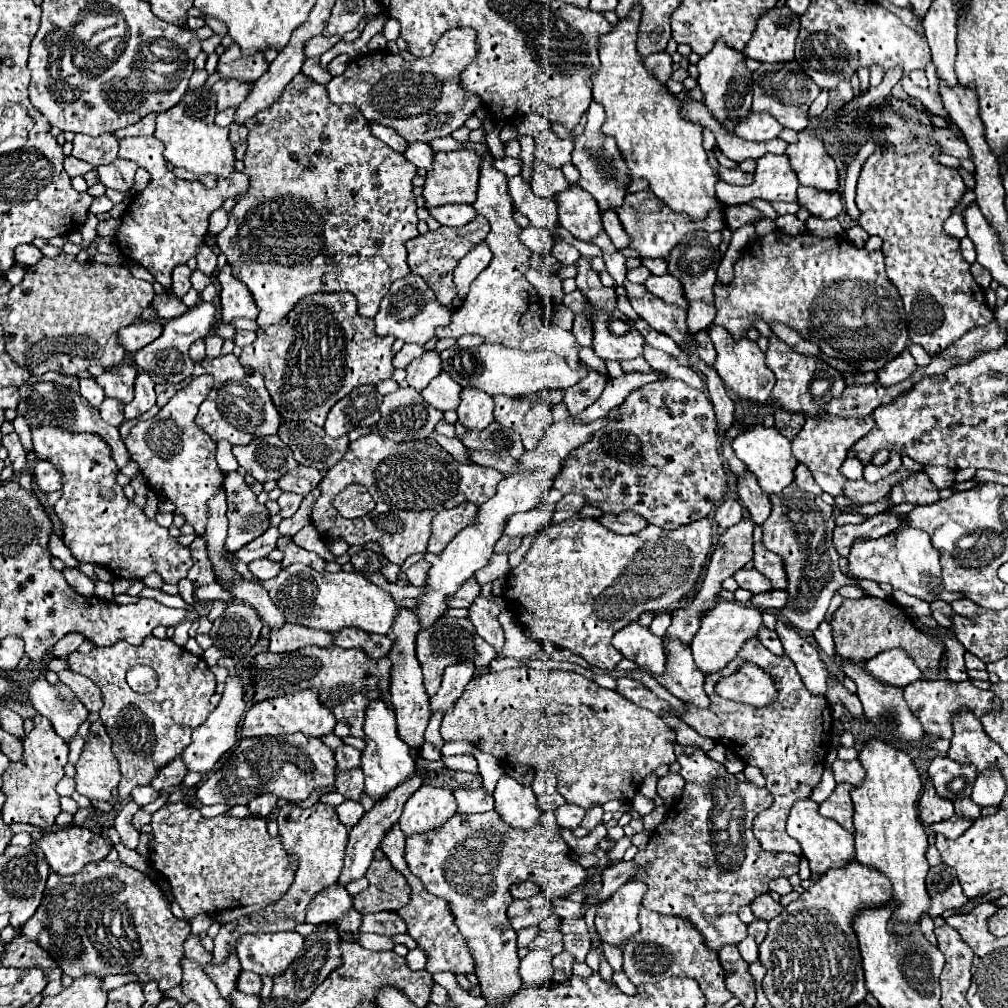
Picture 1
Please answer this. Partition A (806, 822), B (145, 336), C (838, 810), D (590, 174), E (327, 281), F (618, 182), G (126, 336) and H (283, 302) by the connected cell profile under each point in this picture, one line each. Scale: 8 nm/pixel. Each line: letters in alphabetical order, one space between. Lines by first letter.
A
B G
C
D F
E H

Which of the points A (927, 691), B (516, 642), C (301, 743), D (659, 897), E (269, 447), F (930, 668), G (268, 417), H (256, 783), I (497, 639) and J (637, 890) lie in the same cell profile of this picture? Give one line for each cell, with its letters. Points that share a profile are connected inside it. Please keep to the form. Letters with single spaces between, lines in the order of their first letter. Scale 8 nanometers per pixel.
A
B
C H
D
E
F
G
I
J

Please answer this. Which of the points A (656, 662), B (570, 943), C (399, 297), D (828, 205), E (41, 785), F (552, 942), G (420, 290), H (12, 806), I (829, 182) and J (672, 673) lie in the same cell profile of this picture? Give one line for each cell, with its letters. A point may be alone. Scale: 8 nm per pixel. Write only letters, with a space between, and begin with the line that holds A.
A
B
C G
D
E H
F
I
J

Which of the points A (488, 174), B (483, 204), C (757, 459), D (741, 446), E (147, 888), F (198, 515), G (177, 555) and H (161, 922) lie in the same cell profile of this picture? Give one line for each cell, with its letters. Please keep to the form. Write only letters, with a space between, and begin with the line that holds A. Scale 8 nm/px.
A B
C D
E H
F
G

